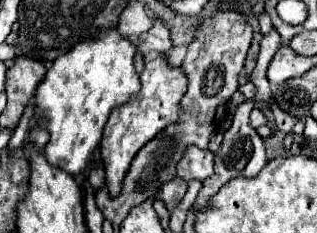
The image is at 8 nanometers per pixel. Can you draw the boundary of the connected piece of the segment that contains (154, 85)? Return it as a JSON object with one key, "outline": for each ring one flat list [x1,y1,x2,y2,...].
{"outline":[[163,53,153,61,145,59,145,71,141,73,139,93,133,95,125,105,115,107,115,111,111,111,105,131,103,131,103,139,101,139,101,157,105,165,105,187,109,189,113,197,119,197,123,179,131,167,131,159,139,153,139,149,145,147,145,143,149,143,167,125,179,121,179,117,183,115,179,107,183,91,185,91,185,77,181,69,169,67]]}

